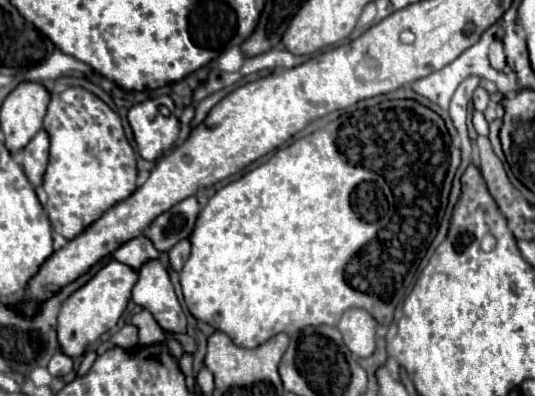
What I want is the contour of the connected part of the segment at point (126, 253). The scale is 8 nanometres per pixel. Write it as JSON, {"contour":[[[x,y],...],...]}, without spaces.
{"contour":[[[141,235],[141,237],[131,239],[129,243],[121,245],[113,253],[113,259],[123,263],[123,265],[129,265],[135,271],[139,271],[141,265],[145,265],[147,261],[159,259],[159,251],[153,247],[153,243],[149,243],[149,239],[145,235]]]}

